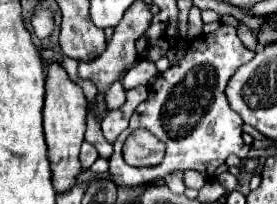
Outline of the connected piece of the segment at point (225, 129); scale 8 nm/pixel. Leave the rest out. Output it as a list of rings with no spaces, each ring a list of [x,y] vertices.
[[[221,24],[215,32],[211,34],[203,34],[203,36],[197,36],[189,42],[187,50],[185,50],[185,56],[183,60],[177,64],[177,66],[171,66],[167,72],[159,74],[157,80],[151,84],[149,88],[149,98],[137,106],[137,110],[133,112],[131,116],[131,122],[129,122],[129,132],[137,130],[137,128],[147,128],[151,130],[157,138],[161,138],[167,146],[167,152],[165,152],[165,160],[159,164],[159,166],[151,167],[133,167],[127,165],[123,159],[122,148],[123,142],[125,142],[125,132],[121,132],[117,136],[117,140],[113,142],[113,156],[109,158],[109,172],[111,172],[111,180],[119,186],[143,186],[151,180],[159,180],[159,178],[165,178],[169,172],[173,170],[189,170],[189,168],[195,168],[199,170],[205,178],[213,178],[215,170],[225,162],[227,156],[235,154],[239,156],[241,160],[247,158],[249,154],[249,146],[245,146],[241,134],[243,134],[243,120],[237,112],[231,110],[229,106],[229,100],[225,96],[225,88],[227,88],[227,82],[231,80],[231,76],[237,72],[239,66],[243,66],[245,62],[249,62],[251,58],[255,56],[255,52],[247,50],[239,36],[237,36],[237,30],[233,26],[227,26],[227,24]]]

